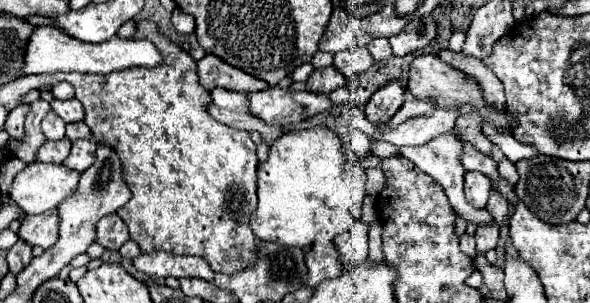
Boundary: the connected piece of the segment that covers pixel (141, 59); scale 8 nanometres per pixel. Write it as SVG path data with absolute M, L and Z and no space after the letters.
M38 26L30 36L26 48L26 66L24 74L40 74L40 72L88 72L88 74L106 74L114 70L124 70L130 66L160 66L164 58L160 56L158 48L150 44L146 38L120 38L114 36L112 40L100 44L84 44L82 40L72 40L64 36L56 26Z

